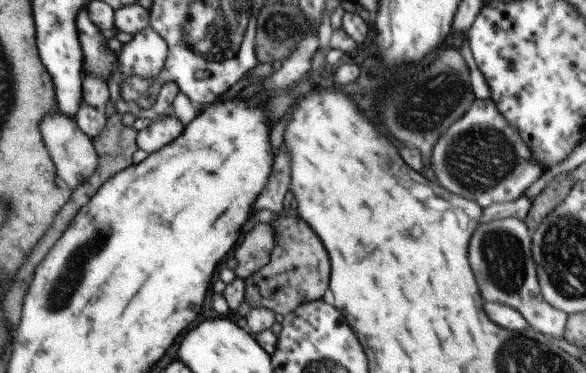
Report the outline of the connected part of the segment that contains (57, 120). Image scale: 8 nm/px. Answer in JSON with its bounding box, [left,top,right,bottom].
[45,113,98,190]

